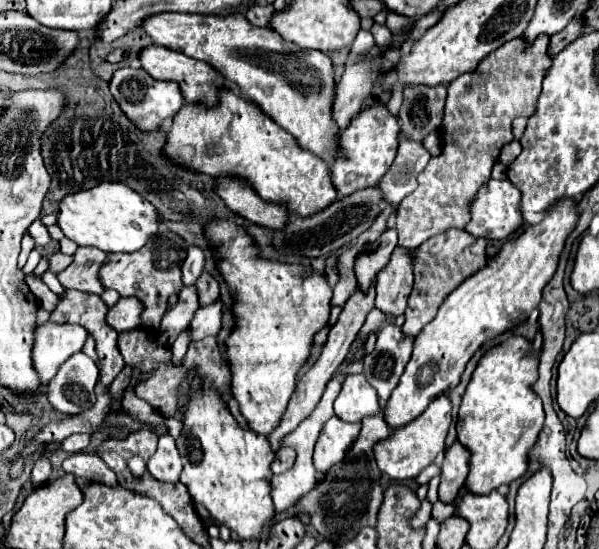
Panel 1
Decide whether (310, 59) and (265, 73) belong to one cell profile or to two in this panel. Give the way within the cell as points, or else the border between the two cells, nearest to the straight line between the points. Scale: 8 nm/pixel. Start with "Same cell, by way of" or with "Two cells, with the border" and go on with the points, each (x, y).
Same cell, by way of (284, 72)

